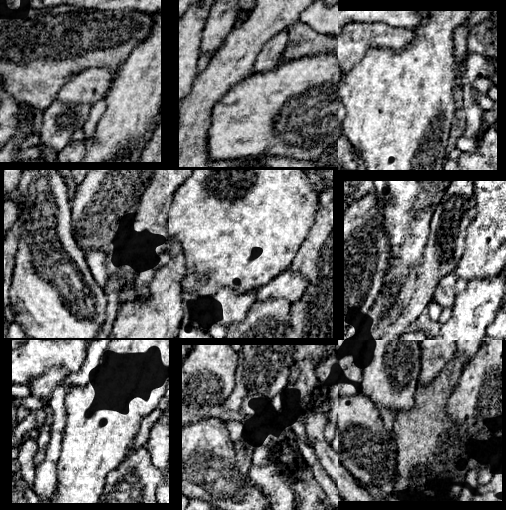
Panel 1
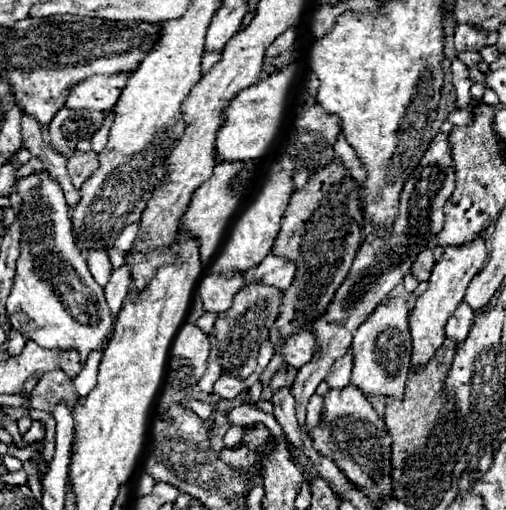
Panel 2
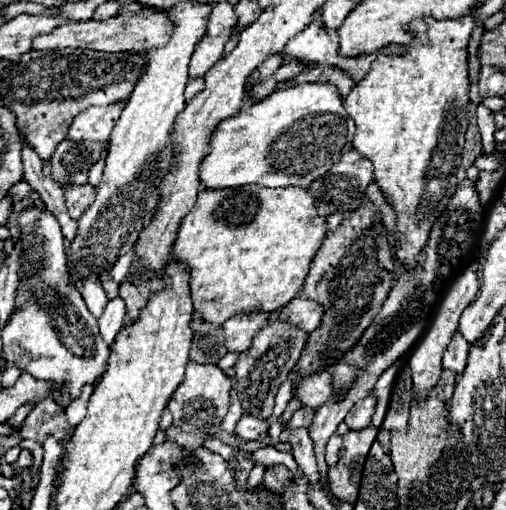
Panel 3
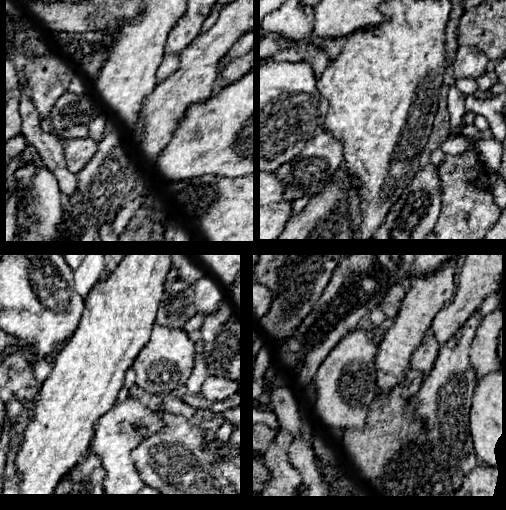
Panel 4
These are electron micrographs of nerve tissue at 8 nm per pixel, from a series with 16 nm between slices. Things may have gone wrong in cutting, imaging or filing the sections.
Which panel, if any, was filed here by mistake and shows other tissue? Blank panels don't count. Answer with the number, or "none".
none

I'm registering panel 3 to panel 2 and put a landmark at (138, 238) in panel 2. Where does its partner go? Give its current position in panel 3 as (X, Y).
(130, 269)

